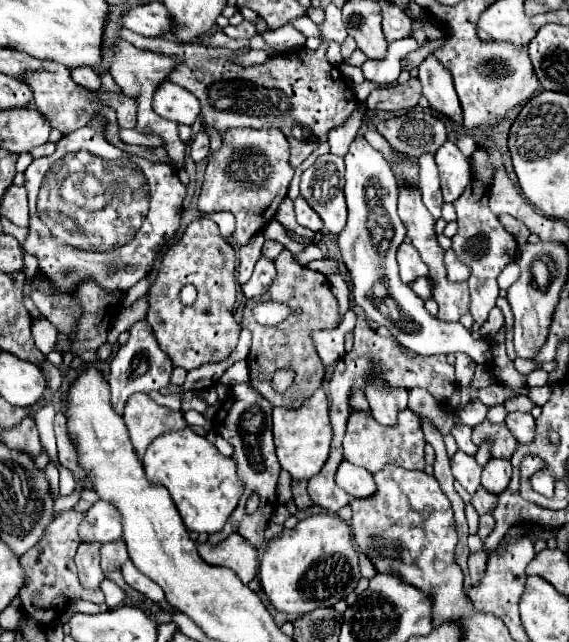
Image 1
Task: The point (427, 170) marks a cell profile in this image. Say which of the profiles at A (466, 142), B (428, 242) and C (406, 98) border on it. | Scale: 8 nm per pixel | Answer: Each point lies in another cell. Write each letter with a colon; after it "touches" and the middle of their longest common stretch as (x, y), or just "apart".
A: apart
B: touches (425, 205)
C: apart

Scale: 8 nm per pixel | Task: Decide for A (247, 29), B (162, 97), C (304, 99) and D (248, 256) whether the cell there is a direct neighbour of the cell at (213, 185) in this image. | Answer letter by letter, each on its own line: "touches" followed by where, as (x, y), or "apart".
A: apart
B: apart
C: touches (267, 128)
D: touches (249, 239)

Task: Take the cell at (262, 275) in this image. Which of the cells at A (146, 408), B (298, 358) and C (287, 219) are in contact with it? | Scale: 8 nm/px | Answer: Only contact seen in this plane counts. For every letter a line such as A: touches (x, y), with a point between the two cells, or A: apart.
A: apart
B: touches (272, 280)
C: apart

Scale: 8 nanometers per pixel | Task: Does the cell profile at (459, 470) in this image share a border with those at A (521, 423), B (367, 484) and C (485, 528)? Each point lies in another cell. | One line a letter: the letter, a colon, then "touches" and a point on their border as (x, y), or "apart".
A: apart
B: apart
C: apart

